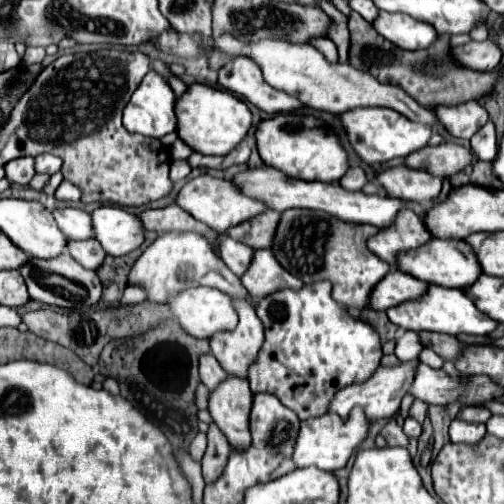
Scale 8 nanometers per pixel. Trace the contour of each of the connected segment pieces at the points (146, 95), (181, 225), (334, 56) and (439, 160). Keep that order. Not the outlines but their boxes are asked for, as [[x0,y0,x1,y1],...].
[[123,70,178,138],[140,206,218,242],[310,38,338,62],[404,142,472,176]]

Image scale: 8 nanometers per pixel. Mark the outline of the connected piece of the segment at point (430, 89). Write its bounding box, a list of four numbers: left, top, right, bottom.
[348,12,496,106]

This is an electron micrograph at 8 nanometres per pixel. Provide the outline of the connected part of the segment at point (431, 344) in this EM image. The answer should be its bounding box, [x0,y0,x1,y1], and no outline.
[418,330,466,360]

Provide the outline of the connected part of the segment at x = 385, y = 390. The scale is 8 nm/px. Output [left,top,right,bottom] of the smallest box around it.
[328,360,418,422]

